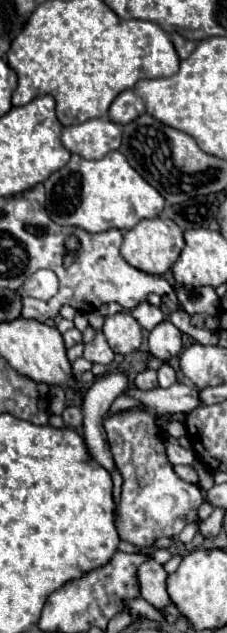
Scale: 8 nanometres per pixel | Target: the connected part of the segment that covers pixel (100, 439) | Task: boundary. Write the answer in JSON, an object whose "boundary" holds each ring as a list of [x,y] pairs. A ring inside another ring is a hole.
{"boundary":[[[105,373],[95,379],[95,383],[85,391],[81,411],[83,411],[83,437],[93,459],[103,465],[107,471],[115,467],[113,455],[107,445],[103,417],[109,411],[109,405],[117,395],[127,389],[127,373]]]}

